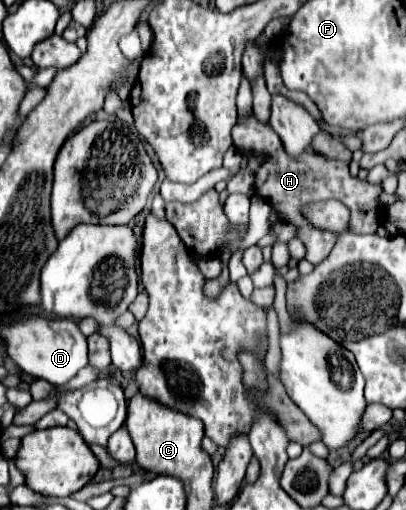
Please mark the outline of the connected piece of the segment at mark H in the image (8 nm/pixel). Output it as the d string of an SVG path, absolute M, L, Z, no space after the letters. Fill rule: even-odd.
M249 116L245 120L237 120L237 124L233 128L233 144L237 148L251 148L251 150L257 150L257 152L267 152L267 158L259 166L259 172L257 172L257 178L255 178L255 190L265 200L269 200L285 216L287 222L291 222L299 228L297 238L305 244L305 248L307 248L305 258L311 264L319 264L331 252L331 248L335 246L337 236L333 232L327 232L327 230L317 230L303 216L301 210L305 206L309 206L313 202L321 202L321 200L339 200L351 210L351 220L349 220L349 230L351 232L373 234L375 228L379 226L381 210L379 210L377 198L381 194L381 184L373 186L373 184L367 184L365 180L351 178L347 164L343 164L339 160L325 160L315 152L307 152L299 160L289 158L283 150L283 144L281 144L279 136L271 130L271 126L259 124L253 116Z

